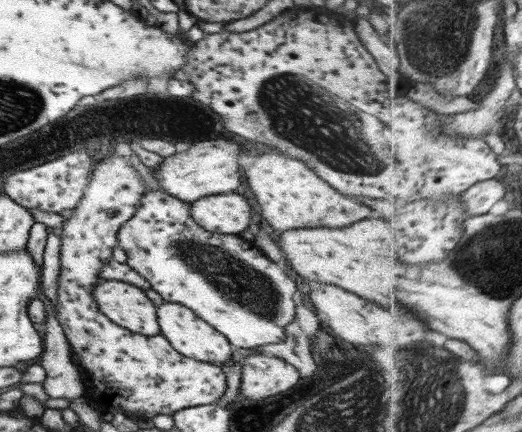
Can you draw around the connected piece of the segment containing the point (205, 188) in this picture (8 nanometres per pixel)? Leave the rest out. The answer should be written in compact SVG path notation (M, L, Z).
M212 139L191 144L186 151L175 153L165 158L159 167L153 171L160 181L163 192L173 195L189 204L201 197L227 194L240 187L242 181L242 145L230 143L228 139Z

